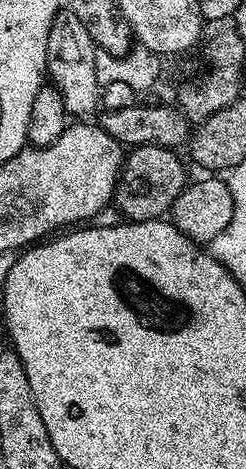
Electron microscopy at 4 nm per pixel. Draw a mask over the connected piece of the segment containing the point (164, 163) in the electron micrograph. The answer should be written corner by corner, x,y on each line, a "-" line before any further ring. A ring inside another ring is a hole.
144,144
131,149
123,159
116,189
114,204
131,221
161,219
183,192
188,177
178,154
169,148

